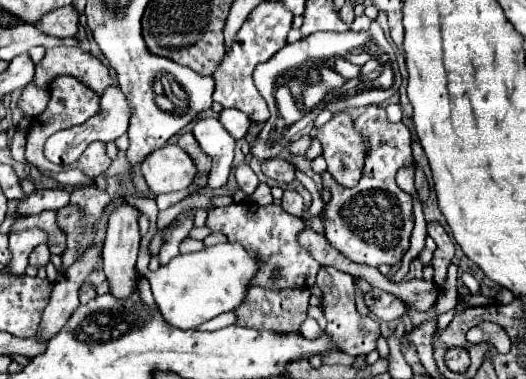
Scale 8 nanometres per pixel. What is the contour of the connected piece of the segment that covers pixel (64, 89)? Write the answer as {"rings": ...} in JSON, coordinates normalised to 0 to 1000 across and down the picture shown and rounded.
{"rings":[[[110,201],[99,222],[95,222],[95,269],[91,269],[91,285],[68,306],[61,317],[61,332],[57,332],[57,354],[53,354],[53,380],[49,380],[49,427],[65,443],[72,443],[76,454],[118,454],[125,443],[114,443],[99,427],[91,427],[84,417],[84,401],[80,401],[80,385],[87,375],[91,359],[99,359],[103,348],[110,343],[122,343],[129,332],[144,332],[144,327],[160,327],[171,306],[179,306],[186,296],[186,248],[167,232],[163,222],[156,222],[152,211],[144,211],[141,201]]]}

